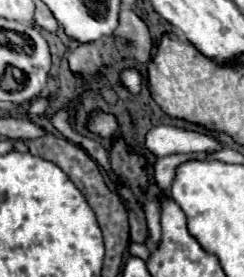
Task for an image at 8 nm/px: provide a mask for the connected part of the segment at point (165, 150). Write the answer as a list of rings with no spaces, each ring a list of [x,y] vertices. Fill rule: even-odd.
[[[156,126],[146,134],[144,146],[154,156],[170,156],[170,154],[194,154],[194,152],[218,152],[222,144],[208,134],[176,128],[176,126]]]

